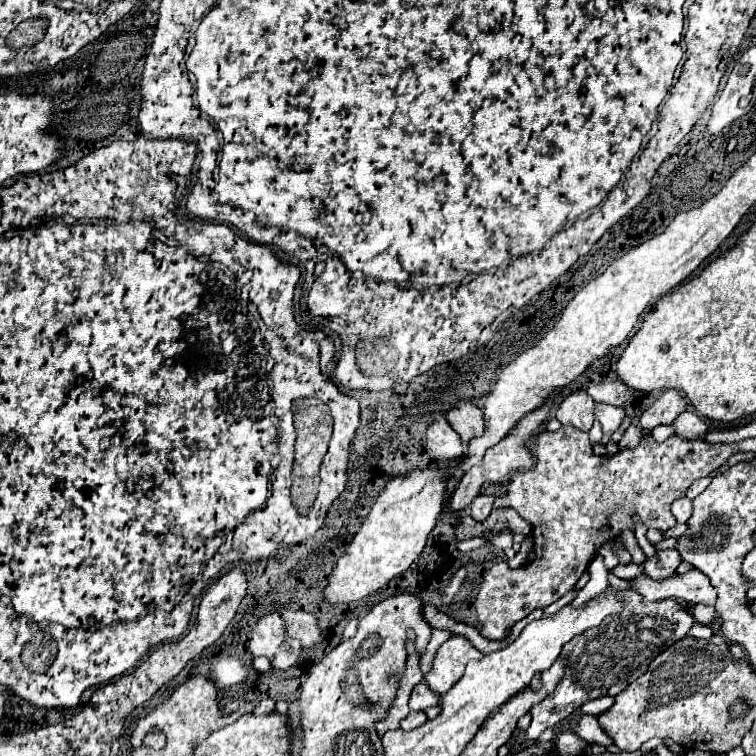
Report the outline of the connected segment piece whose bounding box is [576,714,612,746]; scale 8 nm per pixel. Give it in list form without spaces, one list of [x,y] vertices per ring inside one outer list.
[[[582,714],[580,722],[578,722],[578,728],[576,728],[576,734],[582,740],[586,740],[588,744],[600,744],[600,746],[610,746],[612,744],[610,736],[606,736],[606,732],[602,732],[596,718],[588,716],[588,714]]]

